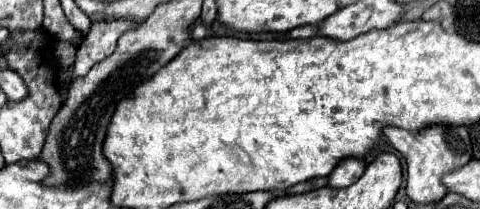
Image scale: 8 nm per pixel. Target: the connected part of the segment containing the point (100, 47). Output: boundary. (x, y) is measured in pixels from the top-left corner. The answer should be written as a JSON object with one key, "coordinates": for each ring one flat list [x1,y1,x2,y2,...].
{"coordinates":[[127,18,93,22,93,30,77,48,73,76,85,76,93,68,93,64,101,62,101,58,107,58,115,50,117,38,123,34,123,30,129,30,129,26,135,26,135,22]]}

